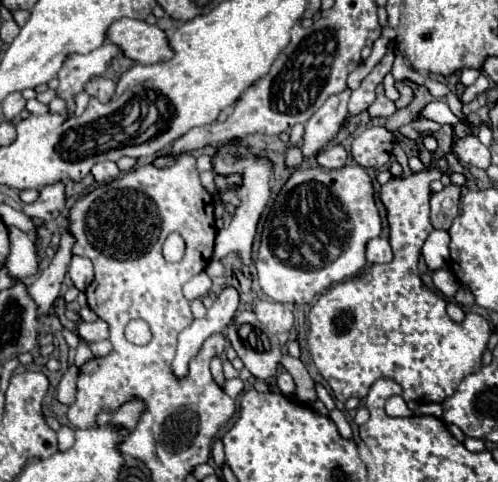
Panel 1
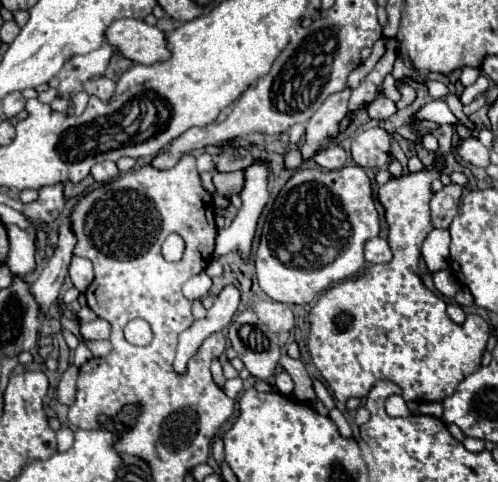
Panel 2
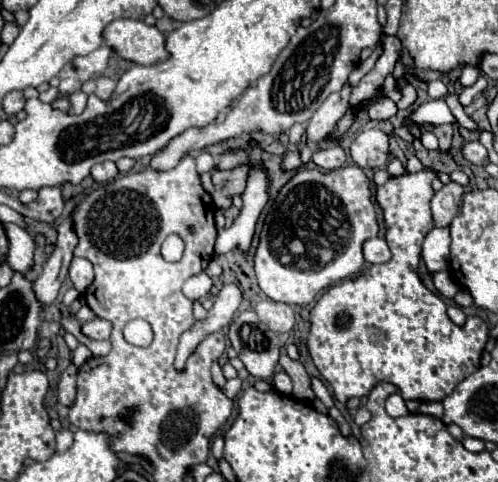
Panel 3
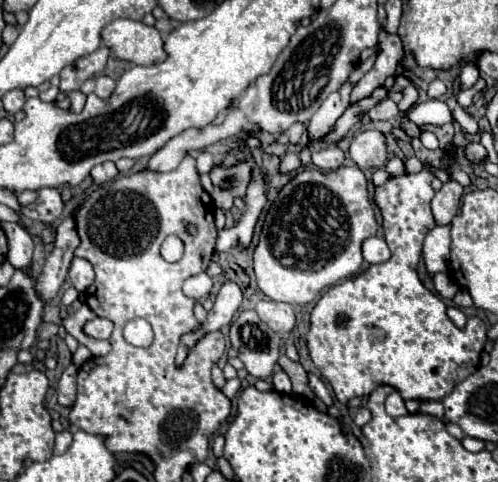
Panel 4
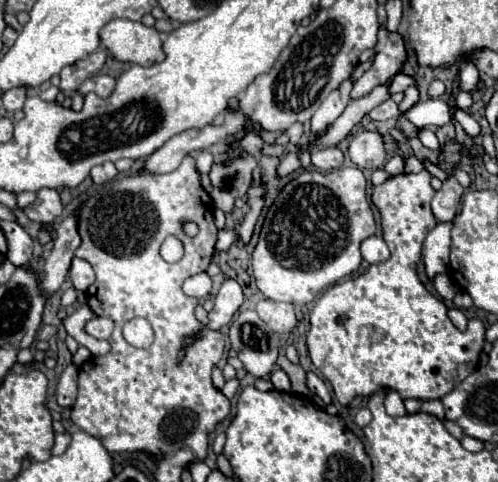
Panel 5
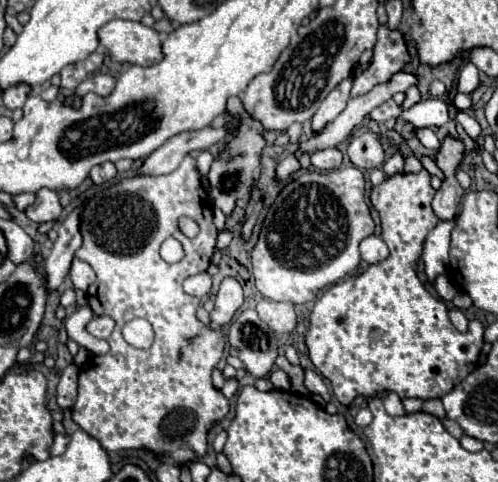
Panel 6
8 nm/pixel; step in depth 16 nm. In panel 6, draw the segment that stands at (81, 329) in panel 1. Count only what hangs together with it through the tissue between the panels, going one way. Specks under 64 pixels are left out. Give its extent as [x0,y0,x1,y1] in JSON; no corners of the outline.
[86,316,114,340]

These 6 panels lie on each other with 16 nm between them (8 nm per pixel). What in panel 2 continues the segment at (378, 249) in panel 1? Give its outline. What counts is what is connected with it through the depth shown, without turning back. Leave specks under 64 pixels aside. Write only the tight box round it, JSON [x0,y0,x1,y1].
[366,238,392,264]

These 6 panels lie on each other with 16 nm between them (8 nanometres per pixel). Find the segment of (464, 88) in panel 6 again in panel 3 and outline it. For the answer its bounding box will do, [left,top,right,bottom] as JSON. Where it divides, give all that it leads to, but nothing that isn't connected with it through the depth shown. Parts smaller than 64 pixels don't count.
[460,66,480,88]

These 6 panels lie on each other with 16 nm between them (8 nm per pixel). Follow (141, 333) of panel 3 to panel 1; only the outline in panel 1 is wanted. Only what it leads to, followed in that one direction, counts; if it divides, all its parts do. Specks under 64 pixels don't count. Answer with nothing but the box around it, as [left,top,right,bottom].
[126,320,152,344]

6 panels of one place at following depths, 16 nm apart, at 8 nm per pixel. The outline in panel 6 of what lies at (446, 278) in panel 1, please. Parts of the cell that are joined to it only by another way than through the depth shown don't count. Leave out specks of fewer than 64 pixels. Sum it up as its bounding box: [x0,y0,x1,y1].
[434,276,456,300]

